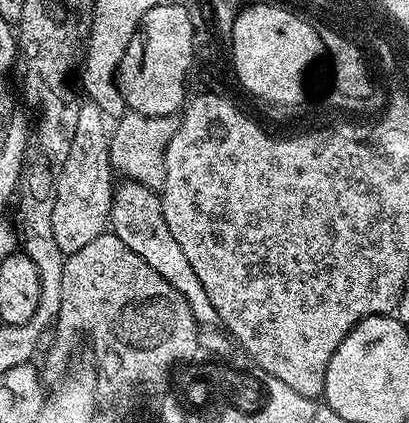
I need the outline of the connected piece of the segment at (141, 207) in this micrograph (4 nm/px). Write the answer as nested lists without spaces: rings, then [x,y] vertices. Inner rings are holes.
[[[131,181],[121,183],[121,187],[119,184],[112,192],[111,234],[116,235],[118,241],[122,241],[122,245],[126,245],[126,249],[130,249],[130,253],[138,253],[138,257],[142,257],[142,261],[146,261],[146,265],[150,265],[150,269],[154,269],[154,273],[158,273],[158,277],[166,277],[166,281],[170,281],[170,285],[174,285],[174,289],[178,289],[178,293],[182,293],[182,297],[186,297],[186,305],[190,305],[190,313],[196,319],[197,324],[215,324],[217,317],[214,305],[210,305],[210,297],[206,297],[206,289],[202,289],[202,281],[198,281],[198,273],[194,273],[194,268],[190,266],[186,253],[182,253],[178,241],[174,241],[174,233],[170,233],[170,225],[166,225],[159,194],[144,184]]]

